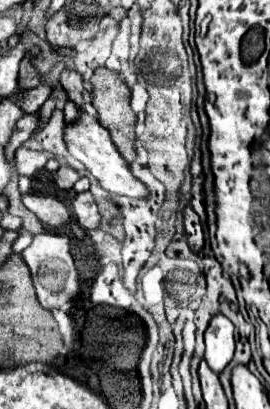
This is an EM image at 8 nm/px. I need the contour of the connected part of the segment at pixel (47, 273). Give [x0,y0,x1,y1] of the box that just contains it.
[22,232,80,310]

